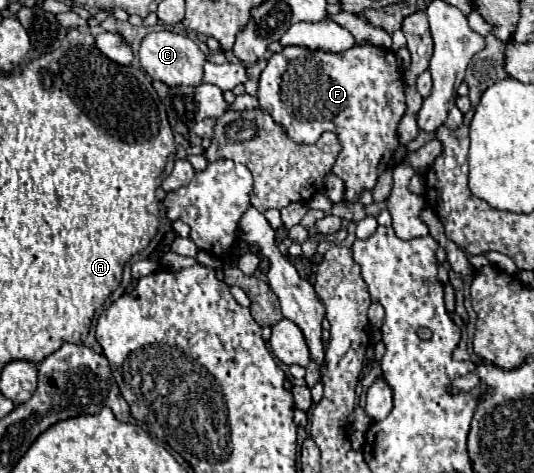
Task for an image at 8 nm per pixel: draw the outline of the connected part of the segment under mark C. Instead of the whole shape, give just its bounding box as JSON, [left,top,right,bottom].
[140,30,206,86]

